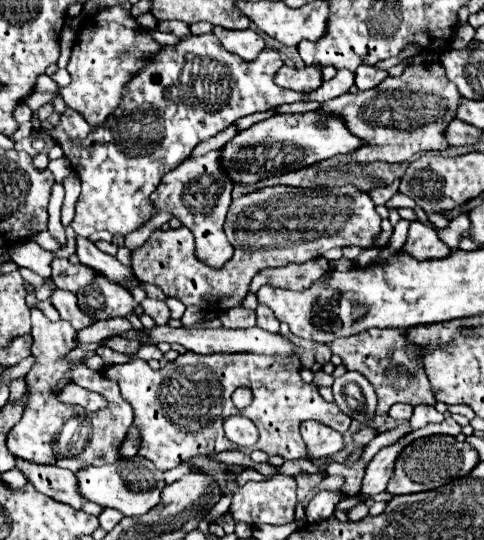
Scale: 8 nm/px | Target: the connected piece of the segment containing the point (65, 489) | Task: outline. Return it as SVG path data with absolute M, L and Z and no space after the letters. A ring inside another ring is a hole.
M16 458L16 466L26 474L26 478L42 494L94 516L100 516L100 512L104 510L100 504L92 504L90 500L84 500L80 492L76 492L76 476L72 470L62 470L62 468L44 466L44 464L30 464L18 458Z

